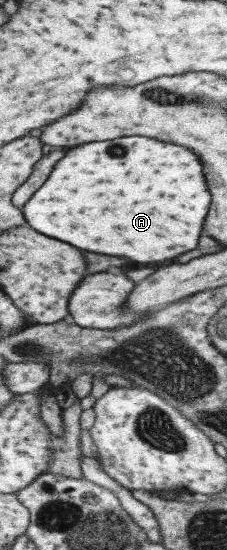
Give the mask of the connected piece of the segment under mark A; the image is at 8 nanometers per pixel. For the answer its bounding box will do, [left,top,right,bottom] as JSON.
[20,136,209,262]

